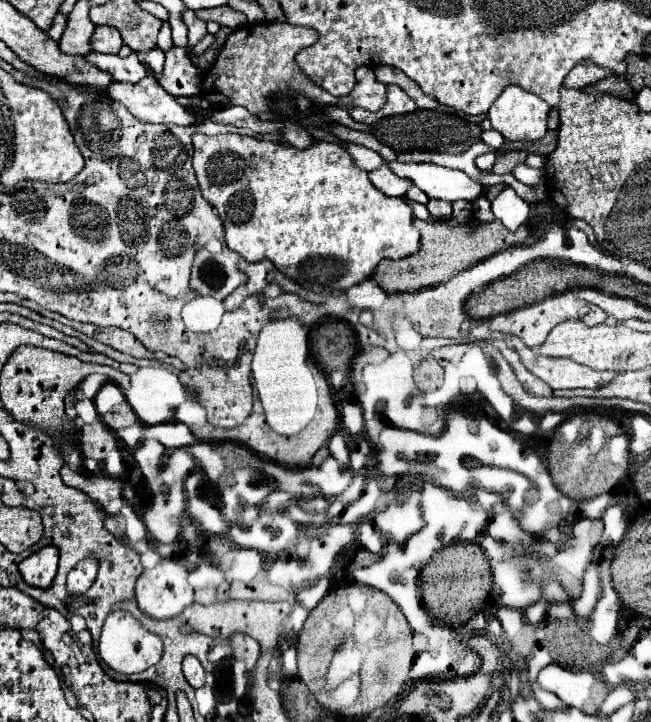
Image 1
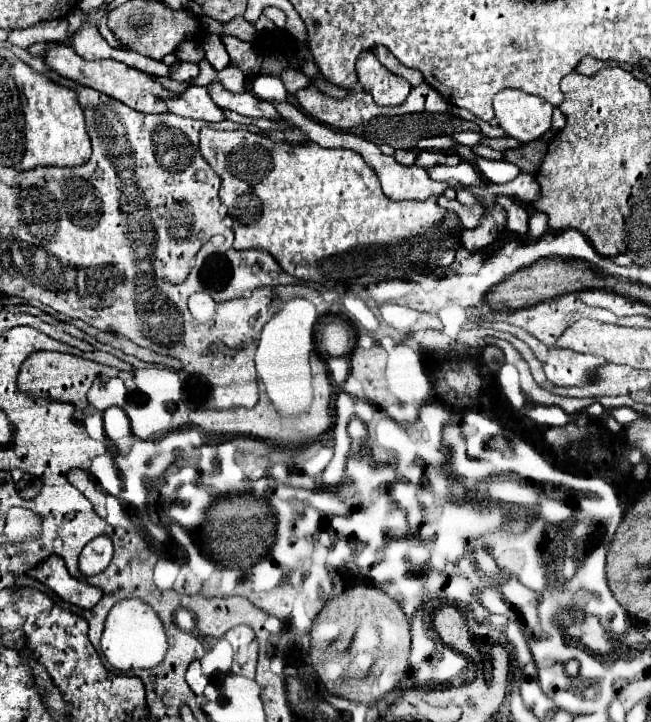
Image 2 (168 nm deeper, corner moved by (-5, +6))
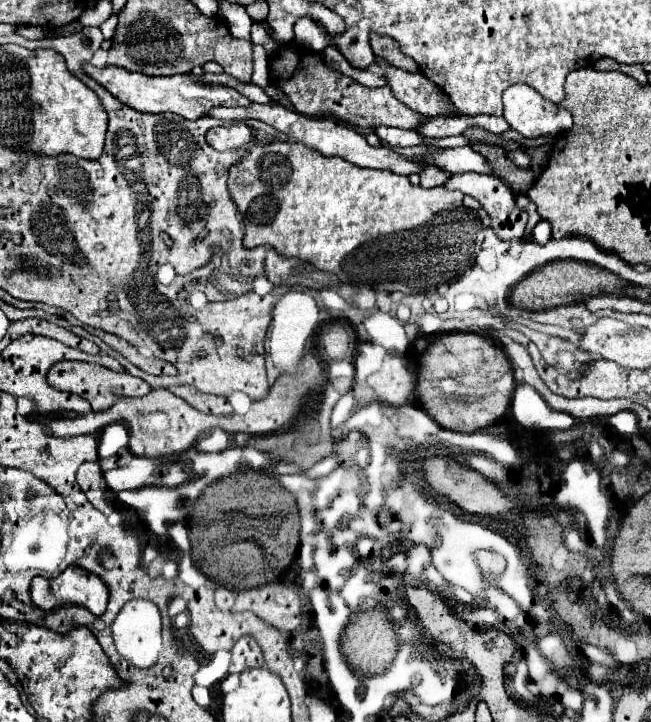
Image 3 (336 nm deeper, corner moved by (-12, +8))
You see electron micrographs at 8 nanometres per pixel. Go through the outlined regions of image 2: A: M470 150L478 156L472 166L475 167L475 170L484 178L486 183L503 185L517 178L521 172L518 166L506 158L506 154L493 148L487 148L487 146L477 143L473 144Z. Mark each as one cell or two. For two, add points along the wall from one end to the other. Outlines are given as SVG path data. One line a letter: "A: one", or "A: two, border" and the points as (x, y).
A: two, border (478, 157), (481, 156), (491, 160), (505, 158)

